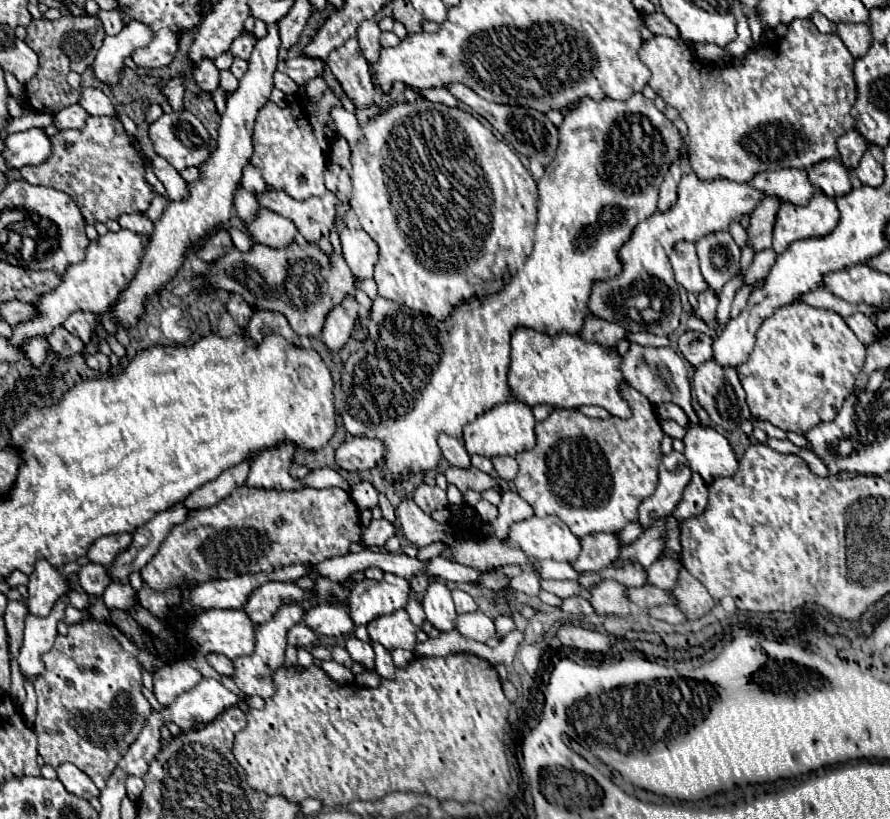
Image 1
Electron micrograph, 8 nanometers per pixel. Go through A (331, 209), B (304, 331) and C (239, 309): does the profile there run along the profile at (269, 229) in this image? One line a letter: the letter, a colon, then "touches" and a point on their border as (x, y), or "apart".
A: touches (288, 219)
B: touches (273, 247)
C: apart

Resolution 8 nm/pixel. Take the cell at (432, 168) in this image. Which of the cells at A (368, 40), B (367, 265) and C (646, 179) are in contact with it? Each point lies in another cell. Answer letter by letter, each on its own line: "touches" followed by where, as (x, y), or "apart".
A: apart
B: touches (376, 243)
C: touches (476, 294)

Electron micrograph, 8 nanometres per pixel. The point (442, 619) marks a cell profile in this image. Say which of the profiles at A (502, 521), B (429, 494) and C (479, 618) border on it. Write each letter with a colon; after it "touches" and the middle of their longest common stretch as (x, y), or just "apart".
A: apart
B: apart
C: touches (455, 622)

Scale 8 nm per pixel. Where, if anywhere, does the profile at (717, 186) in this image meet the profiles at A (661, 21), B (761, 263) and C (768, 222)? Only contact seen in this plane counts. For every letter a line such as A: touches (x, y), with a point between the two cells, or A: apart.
A: apart
B: apart
C: touches (757, 204)

